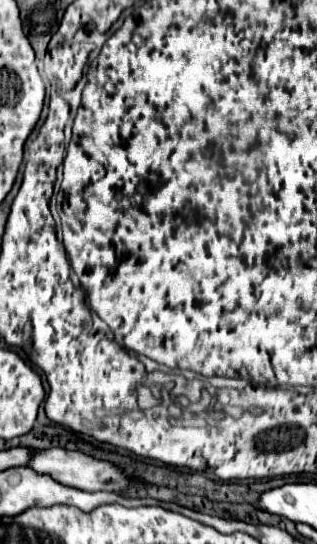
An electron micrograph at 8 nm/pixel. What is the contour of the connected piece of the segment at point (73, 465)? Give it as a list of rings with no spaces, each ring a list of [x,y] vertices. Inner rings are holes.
[[[65,448],[35,450],[31,454],[29,462],[27,462],[27,468],[31,468],[37,474],[47,474],[53,480],[57,480],[65,486],[73,486],[73,488],[79,488],[79,490],[85,490],[85,492],[99,492],[99,490],[119,492],[119,488],[123,488],[123,484],[129,484],[129,478],[119,468],[115,468],[113,464],[103,462],[103,460],[95,460],[87,454],[71,452],[71,450],[65,450]]]

